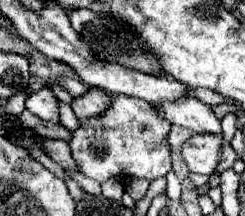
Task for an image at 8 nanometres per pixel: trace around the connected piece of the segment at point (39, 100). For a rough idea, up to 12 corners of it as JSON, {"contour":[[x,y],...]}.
{"contour":[[47,88],[33,92],[27,110],[41,120],[59,122],[57,98]]}

